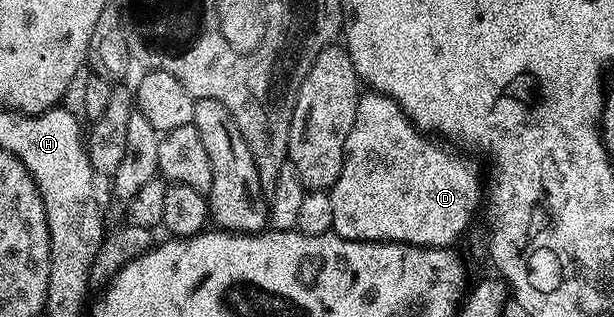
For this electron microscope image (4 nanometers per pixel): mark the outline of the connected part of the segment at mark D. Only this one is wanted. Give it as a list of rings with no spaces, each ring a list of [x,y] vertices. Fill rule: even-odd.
[[[365,92],[356,102],[354,127],[350,127],[350,131],[346,135],[346,143],[344,144],[342,171],[330,190],[330,207],[332,208],[331,232],[336,233],[347,241],[397,241],[403,245],[421,245],[427,249],[443,249],[455,246],[457,244],[455,241],[463,235],[464,228],[471,223],[472,216],[476,213],[476,208],[479,205],[481,208],[482,205],[482,177],[480,181],[480,173],[476,170],[475,163],[470,158],[463,157],[463,155],[468,156],[461,152],[459,148],[453,147],[448,143],[441,143],[435,136],[417,129],[394,99],[390,99],[384,93]]]

